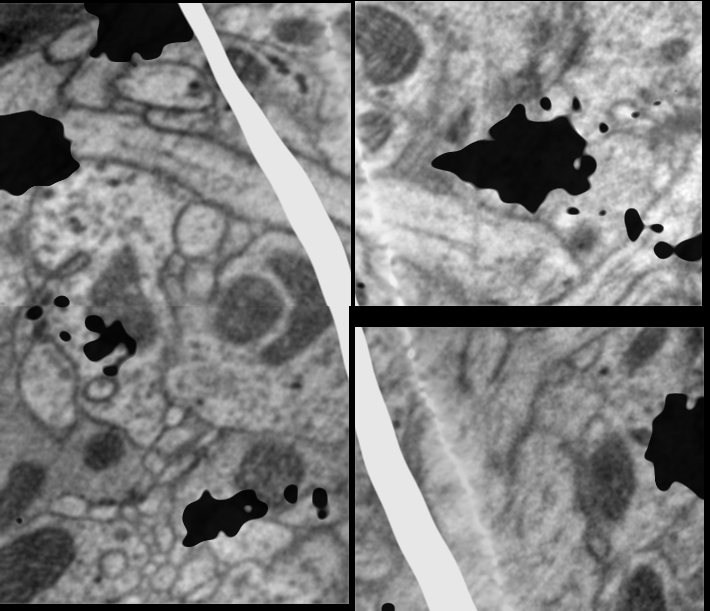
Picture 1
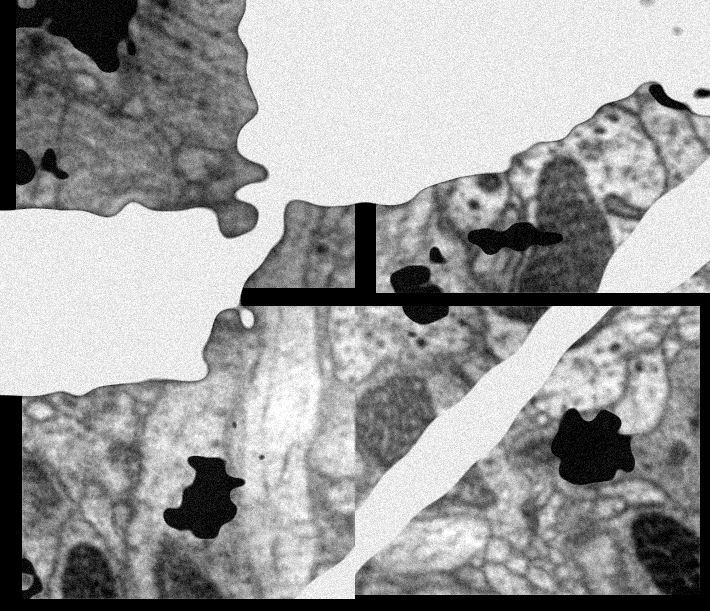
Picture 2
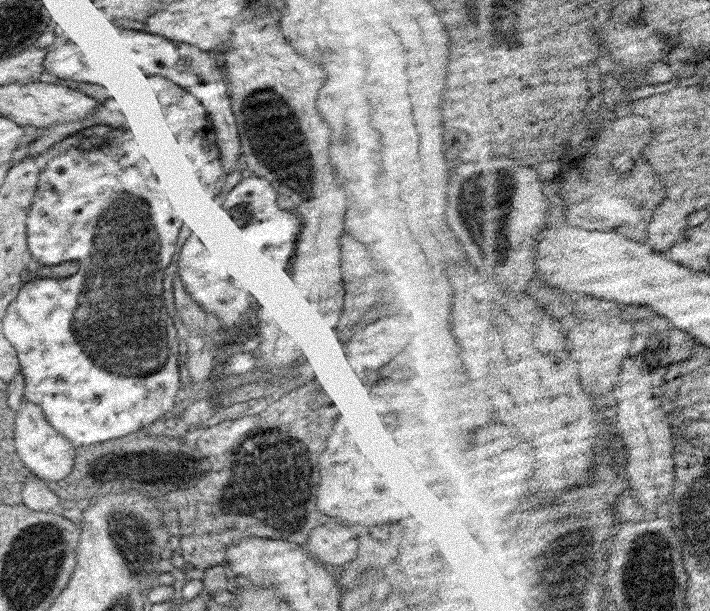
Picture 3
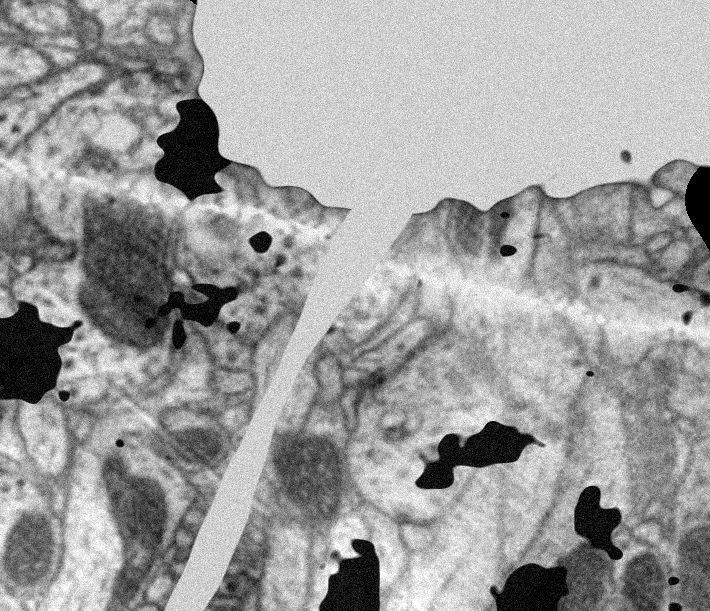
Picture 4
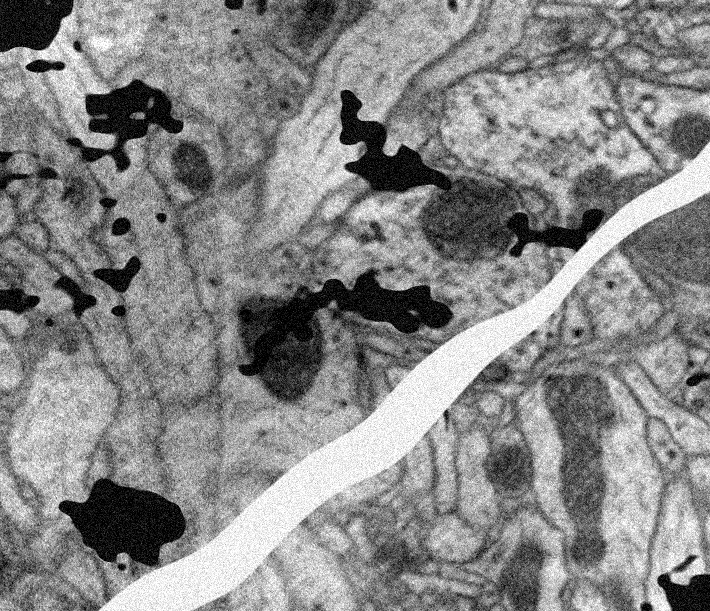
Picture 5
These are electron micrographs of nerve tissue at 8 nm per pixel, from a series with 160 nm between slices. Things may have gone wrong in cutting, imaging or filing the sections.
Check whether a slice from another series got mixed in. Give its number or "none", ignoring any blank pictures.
none

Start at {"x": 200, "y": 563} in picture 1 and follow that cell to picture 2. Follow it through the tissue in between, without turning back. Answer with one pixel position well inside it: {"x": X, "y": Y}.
{"x": 513, "y": 589}

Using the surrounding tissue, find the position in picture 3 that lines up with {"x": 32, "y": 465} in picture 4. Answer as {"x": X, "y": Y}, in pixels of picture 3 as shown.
{"x": 26, "y": 486}

